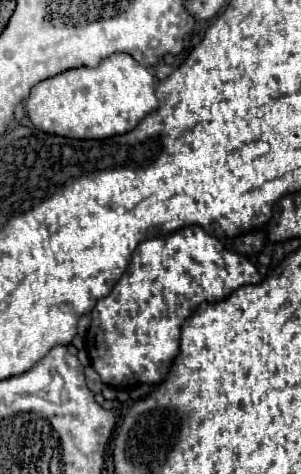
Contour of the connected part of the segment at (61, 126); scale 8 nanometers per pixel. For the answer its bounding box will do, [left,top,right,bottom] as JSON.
[25,52,157,140]

